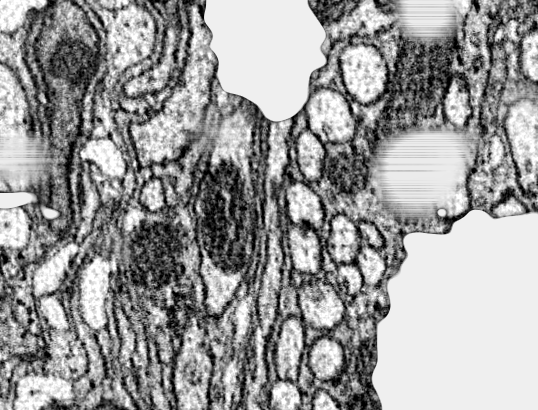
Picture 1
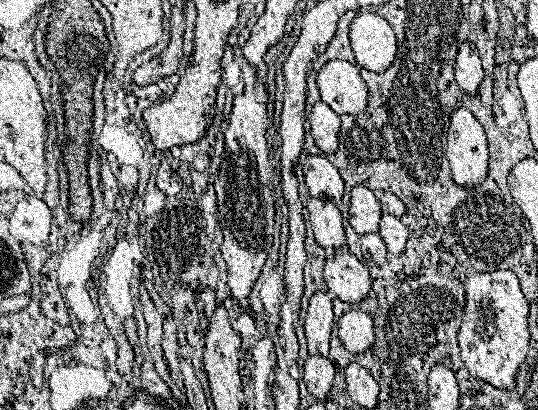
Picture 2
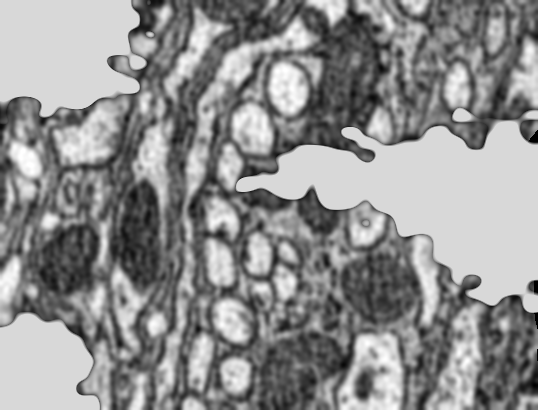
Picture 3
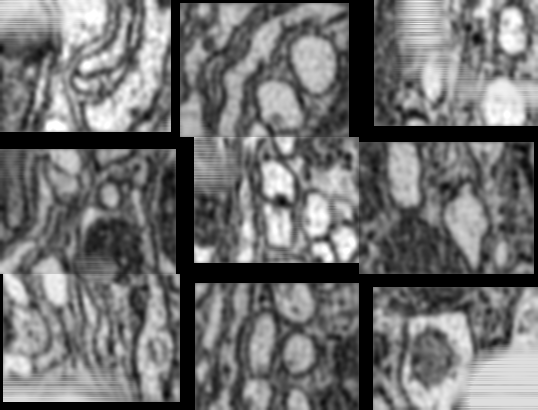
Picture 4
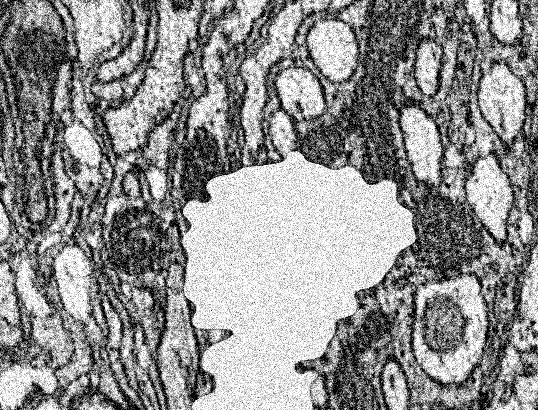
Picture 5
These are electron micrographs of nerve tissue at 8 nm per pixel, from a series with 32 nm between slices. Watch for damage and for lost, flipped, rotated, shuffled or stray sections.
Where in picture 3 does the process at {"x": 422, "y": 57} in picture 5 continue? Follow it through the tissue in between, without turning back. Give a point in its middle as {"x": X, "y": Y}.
{"x": 379, "y": 128}

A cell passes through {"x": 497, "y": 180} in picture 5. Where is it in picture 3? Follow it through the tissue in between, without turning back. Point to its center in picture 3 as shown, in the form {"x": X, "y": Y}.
{"x": 424, "y": 249}

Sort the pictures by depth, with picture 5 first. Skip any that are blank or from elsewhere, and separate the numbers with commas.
5, 4, 1, 2, 3

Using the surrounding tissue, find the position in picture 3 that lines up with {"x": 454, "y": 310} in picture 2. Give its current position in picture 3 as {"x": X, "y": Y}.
{"x": 335, "y": 364}

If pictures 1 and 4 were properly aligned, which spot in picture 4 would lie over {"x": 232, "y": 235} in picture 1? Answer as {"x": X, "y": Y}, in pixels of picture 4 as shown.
{"x": 207, "y": 211}

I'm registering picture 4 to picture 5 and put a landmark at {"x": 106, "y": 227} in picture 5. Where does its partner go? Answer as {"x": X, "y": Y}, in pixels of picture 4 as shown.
{"x": 82, "y": 237}

